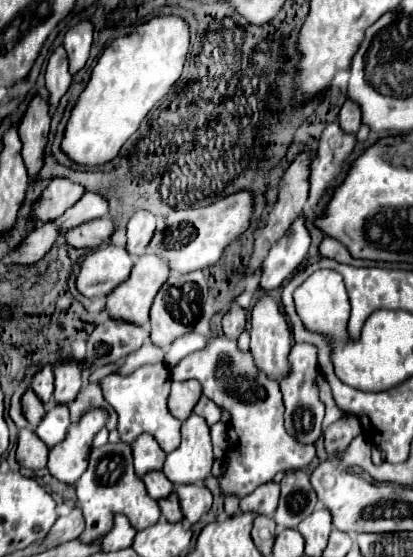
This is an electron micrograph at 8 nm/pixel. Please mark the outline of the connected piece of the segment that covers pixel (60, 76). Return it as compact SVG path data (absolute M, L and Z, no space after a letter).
M59 46L47 64L47 72L45 72L45 84L49 90L49 106L51 110L57 110L59 100L65 96L65 92L69 90L71 84L71 76L67 70L67 54L63 50L63 46Z

